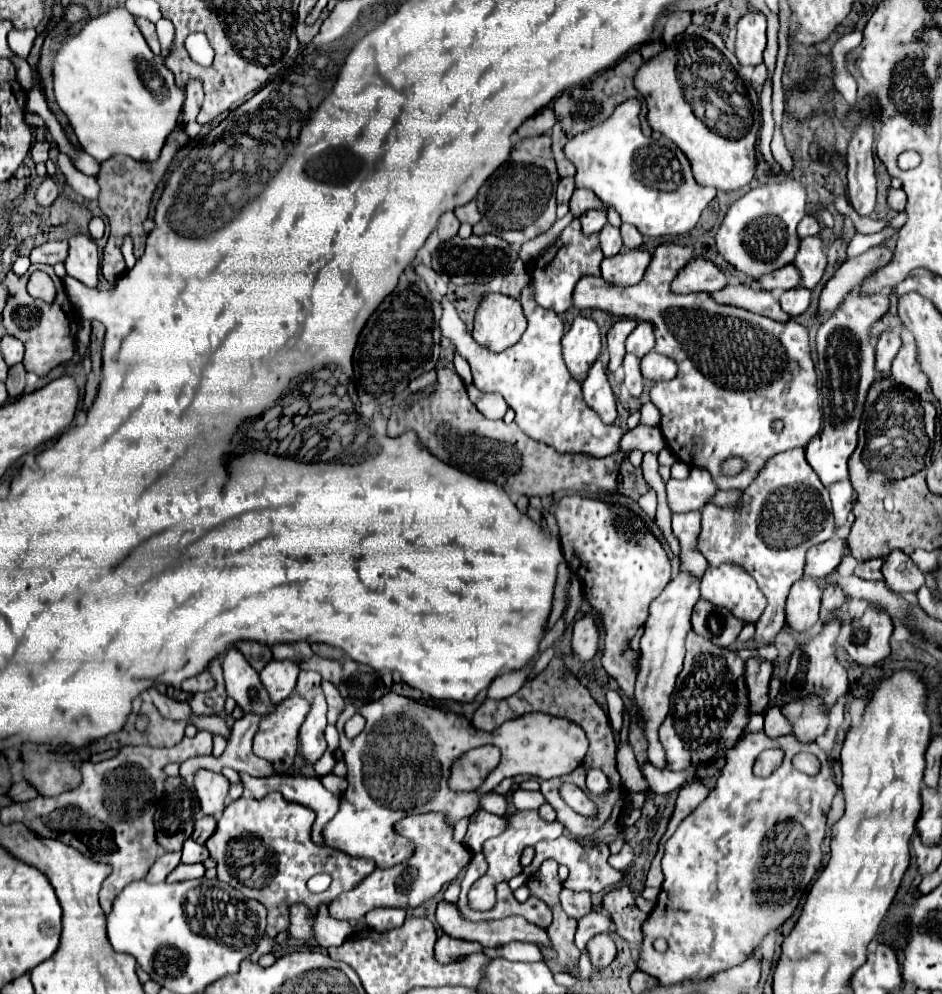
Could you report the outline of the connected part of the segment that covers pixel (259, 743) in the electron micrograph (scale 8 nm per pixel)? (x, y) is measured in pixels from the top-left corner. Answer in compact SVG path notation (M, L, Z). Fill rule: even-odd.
M292 694L292 698L280 702L276 712L260 720L254 738L254 754L270 760L278 774L284 774L294 762L298 748L298 730L308 710L310 704L302 696Z

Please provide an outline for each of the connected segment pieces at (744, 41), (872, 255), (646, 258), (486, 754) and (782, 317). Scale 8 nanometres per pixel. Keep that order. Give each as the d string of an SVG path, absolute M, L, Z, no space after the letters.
M748 12L738 20L736 34L736 58L742 66L762 64L762 52L766 48L766 16L762 12Z
M874 246L868 252L860 254L858 258L846 260L822 288L816 316L818 318L830 316L830 312L836 310L836 306L840 306L840 302L844 302L844 298L864 282L864 278L872 276L890 260L892 250L888 246Z
M630 250L626 254L616 254L604 258L602 278L612 286L632 286L638 284L650 264L650 254L646 250Z
M488 744L466 752L452 768L452 790L476 790L486 776L500 764L500 748Z
M738 284L738 286L726 286L720 292L712 292L710 294L712 300L720 302L720 304L728 304L728 306L736 306L736 308L744 308L750 312L756 312L760 316L778 320L778 322L786 322L790 316L780 308L780 302L768 292L768 290L758 290L754 286L746 286L746 284Z

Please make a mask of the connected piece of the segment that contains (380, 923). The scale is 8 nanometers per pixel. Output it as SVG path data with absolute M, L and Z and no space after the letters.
M376 908L376 910L370 910L364 920L370 928L374 930L390 930L390 928L398 928L404 924L404 918L406 918L406 910L404 908Z

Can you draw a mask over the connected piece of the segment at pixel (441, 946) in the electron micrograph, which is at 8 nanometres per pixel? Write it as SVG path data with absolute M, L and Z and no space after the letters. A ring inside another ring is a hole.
M448 934L440 936L438 942L436 942L436 960L442 962L442 964L460 960L466 954L474 954L474 952L482 952L482 946L478 942L458 940L458 938L452 938Z

